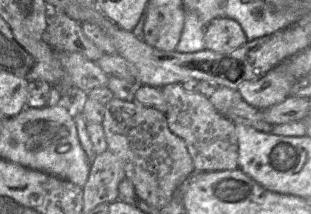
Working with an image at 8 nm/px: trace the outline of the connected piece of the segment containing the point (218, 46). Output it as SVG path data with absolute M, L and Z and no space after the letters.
M218 17L207 26L204 35L205 49L217 53L234 51L248 42L240 24L227 17Z

